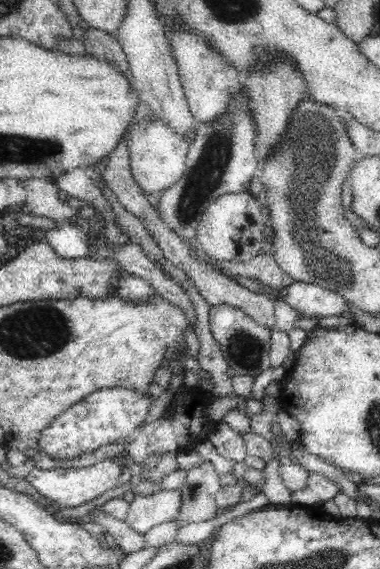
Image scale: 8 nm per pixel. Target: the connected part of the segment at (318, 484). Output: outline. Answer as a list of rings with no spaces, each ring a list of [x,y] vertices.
[[[309,473],[307,477],[307,484],[291,495],[290,504],[294,504],[303,509],[320,510],[322,504],[333,501],[337,496],[338,488],[329,482],[328,478],[320,474]]]

